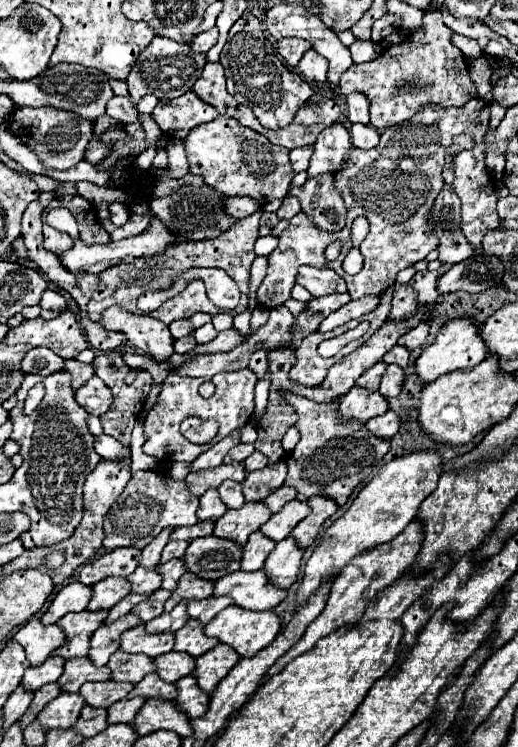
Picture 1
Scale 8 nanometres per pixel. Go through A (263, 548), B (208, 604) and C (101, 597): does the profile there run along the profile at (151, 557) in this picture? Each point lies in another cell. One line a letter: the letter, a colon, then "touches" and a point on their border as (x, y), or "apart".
A: apart
B: apart
C: apart

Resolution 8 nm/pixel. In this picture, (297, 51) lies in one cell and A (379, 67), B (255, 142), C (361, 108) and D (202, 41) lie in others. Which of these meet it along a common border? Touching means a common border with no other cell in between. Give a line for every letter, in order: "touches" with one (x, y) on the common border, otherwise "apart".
A: apart
B: apart
C: apart
D: apart

